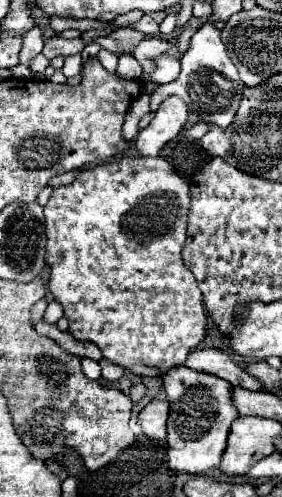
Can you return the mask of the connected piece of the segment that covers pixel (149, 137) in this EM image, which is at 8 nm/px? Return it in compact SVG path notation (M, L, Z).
M169 96L153 116L149 126L139 132L135 142L137 152L141 156L157 156L163 144L179 134L179 130L187 122L187 116L187 104L177 96Z

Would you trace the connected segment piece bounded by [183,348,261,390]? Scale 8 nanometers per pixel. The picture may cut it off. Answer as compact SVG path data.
M213 348L193 350L193 352L189 352L183 366L223 378L233 388L241 386L245 390L259 390L259 386L261 386L251 374L245 374L245 370L241 370L241 366L231 360L229 352L221 352L221 350L213 350Z

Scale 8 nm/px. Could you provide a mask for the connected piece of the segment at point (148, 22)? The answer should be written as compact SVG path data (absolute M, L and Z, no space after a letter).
M145 14L141 20L137 20L135 24L133 24L133 30L139 30L139 32L157 32L159 30L159 24L149 16L149 14Z

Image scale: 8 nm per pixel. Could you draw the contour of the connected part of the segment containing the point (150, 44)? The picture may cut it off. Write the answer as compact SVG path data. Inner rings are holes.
M143 38L133 50L131 56L135 56L139 62L141 60L155 60L167 50L167 42L161 42L157 38Z

